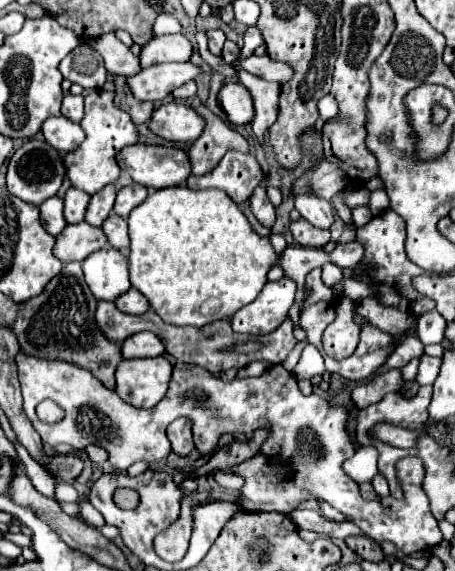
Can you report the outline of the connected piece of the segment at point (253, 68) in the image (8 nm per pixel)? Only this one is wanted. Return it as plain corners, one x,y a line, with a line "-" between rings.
266,54
264,56
248,56
244,60
236,60
232,62
234,68
242,68
254,76
260,76
264,80
270,80
270,82
276,82
276,84
284,84
290,76
292,76
292,68
288,64
282,64
282,62
274,62
270,60

